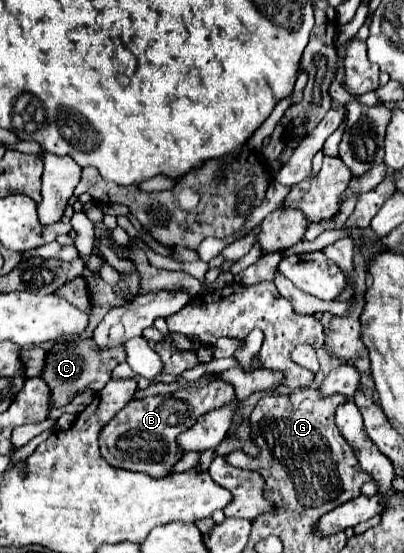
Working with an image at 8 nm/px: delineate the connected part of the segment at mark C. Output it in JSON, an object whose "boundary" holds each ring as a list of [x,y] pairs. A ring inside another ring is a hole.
{"boundary":[[[71,338],[71,340],[57,340],[45,348],[45,364],[39,378],[49,386],[51,392],[51,408],[61,408],[69,404],[77,394],[85,390],[99,392],[107,382],[117,364],[125,360],[123,348],[99,348],[95,346],[93,338]]]}

